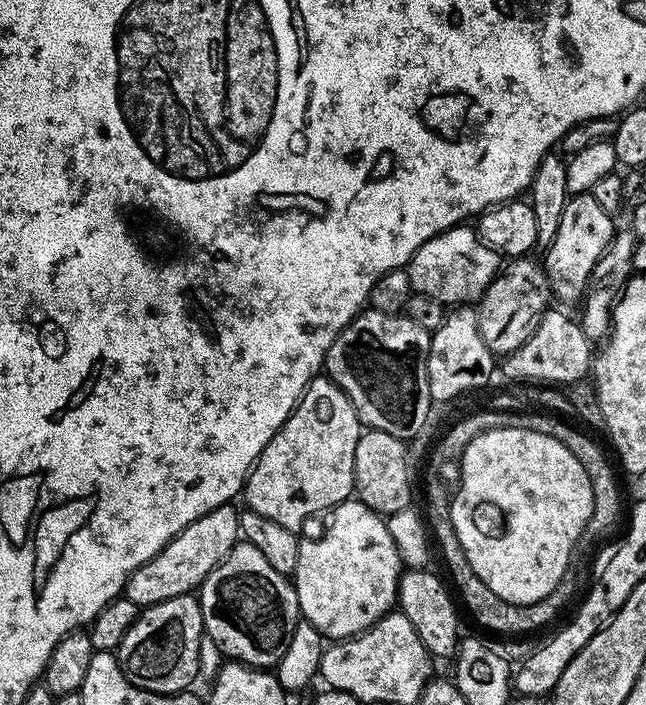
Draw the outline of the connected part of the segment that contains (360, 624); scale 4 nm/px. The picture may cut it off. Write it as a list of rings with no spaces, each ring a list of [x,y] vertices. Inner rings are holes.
[[[349,498],[336,508],[331,509],[330,517],[332,521],[328,524],[328,529],[321,534],[317,540],[301,539],[298,546],[298,566],[294,573],[294,587],[296,589],[296,597],[300,603],[300,615],[307,623],[313,624],[320,635],[327,638],[329,641],[335,642],[337,640],[349,640],[351,636],[359,636],[360,633],[365,632],[370,626],[374,626],[383,618],[387,612],[393,611],[396,604],[396,591],[400,585],[400,577],[402,575],[402,565],[400,562],[400,555],[394,546],[394,538],[390,538],[390,530],[388,529],[388,521],[380,513],[370,510],[370,506],[366,506],[358,498]]]

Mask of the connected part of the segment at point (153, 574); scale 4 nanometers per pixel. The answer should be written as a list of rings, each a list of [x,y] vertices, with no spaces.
[[[223,504],[198,518],[198,522],[190,522],[157,556],[130,574],[123,595],[143,610],[170,598],[195,593],[241,539],[240,512],[234,509],[232,504]]]

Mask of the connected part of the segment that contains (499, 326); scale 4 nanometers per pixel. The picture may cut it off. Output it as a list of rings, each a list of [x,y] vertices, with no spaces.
[[[516,258],[503,269],[496,281],[478,301],[480,313],[479,326],[482,330],[482,342],[491,350],[493,357],[509,356],[542,322],[542,318],[553,307],[554,291],[552,281],[543,263],[535,264],[532,258]]]

